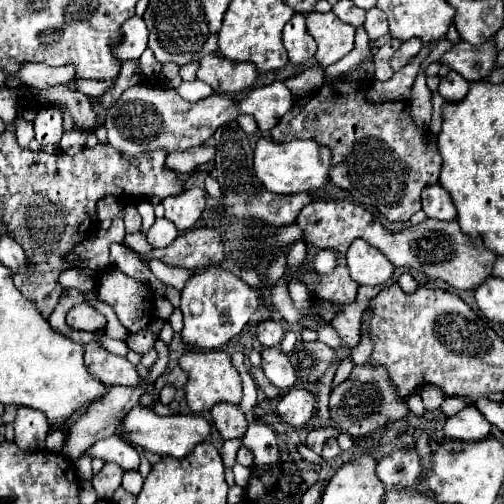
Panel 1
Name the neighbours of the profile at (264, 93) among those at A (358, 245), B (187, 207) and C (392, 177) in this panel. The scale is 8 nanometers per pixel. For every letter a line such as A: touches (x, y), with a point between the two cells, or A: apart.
A: apart
B: apart
C: touches (281, 117)

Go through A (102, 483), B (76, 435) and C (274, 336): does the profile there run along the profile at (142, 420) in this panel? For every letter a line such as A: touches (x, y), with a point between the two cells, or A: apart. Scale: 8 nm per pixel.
A: apart
B: touches (122, 416)
C: apart

